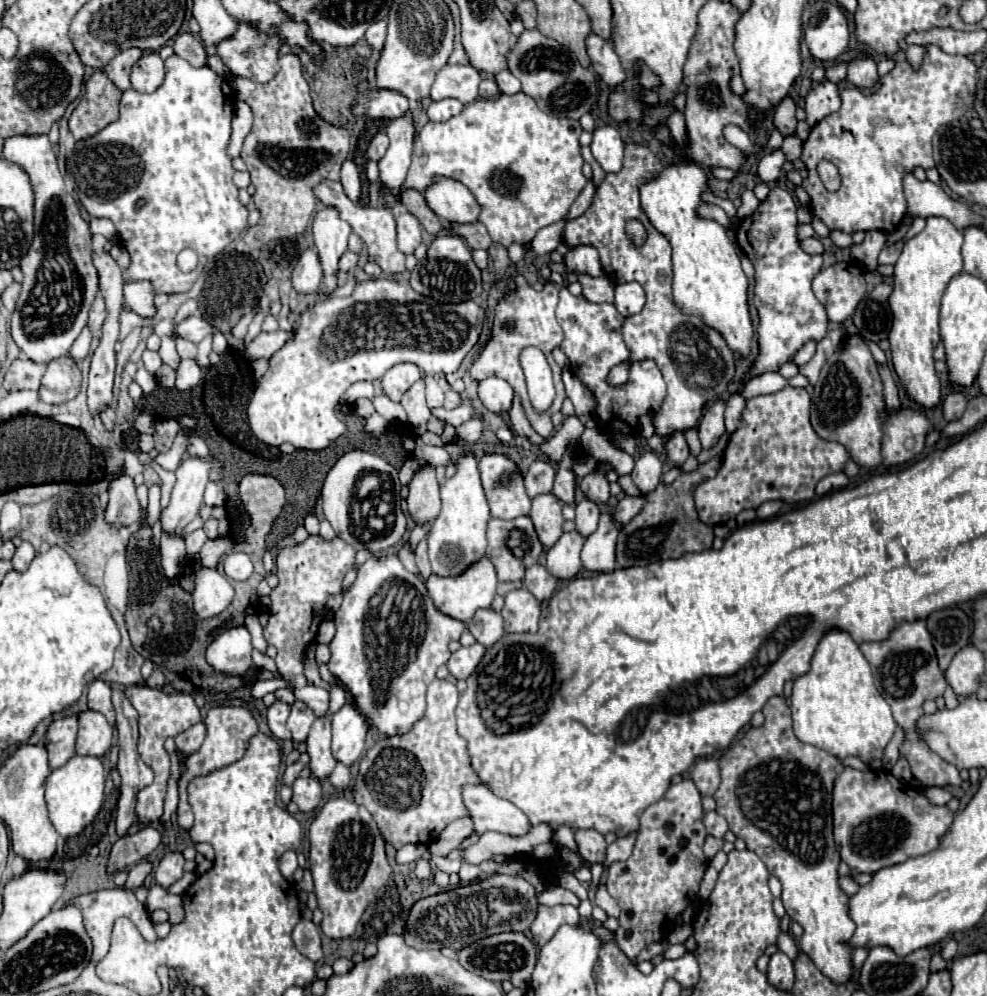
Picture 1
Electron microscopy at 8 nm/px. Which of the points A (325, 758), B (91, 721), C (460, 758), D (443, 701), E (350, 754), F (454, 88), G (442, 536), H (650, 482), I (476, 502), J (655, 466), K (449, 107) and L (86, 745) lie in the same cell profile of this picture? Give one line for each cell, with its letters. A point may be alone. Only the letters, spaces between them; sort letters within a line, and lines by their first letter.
A
B L
C D
E
F
G I
H J
K

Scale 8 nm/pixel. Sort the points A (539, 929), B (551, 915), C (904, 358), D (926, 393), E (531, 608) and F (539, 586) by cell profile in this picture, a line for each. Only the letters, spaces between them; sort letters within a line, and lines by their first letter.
A B
C D
E
F

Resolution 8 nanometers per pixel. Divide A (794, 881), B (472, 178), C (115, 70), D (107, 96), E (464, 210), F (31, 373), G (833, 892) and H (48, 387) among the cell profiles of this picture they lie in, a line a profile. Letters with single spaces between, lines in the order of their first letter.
A G
B
C
D
E
F
H

